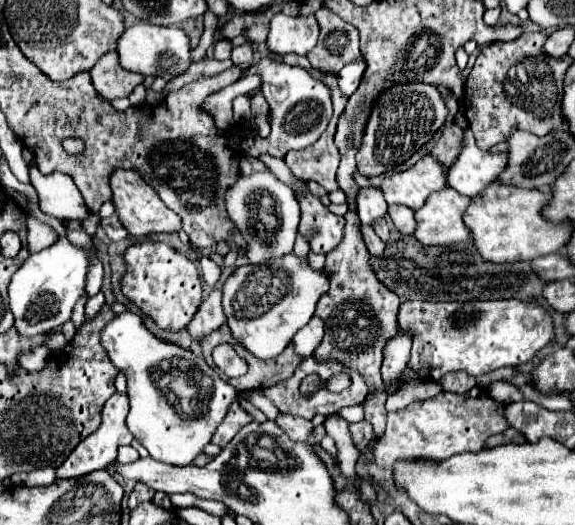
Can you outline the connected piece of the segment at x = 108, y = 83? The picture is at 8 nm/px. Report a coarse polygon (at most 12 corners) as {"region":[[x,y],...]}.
{"region":[[117,51],[91,69],[93,87],[105,99],[129,97],[139,73],[121,69]]}

